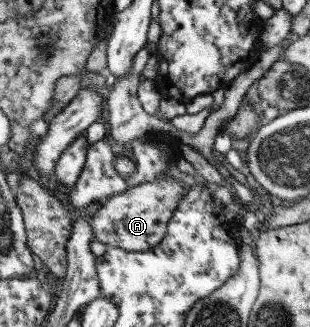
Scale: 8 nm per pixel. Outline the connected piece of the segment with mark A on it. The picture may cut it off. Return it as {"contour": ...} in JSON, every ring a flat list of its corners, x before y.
{"contour":[[163,176,162,180,144,182,128,187,124,192,110,195,89,218,93,240,130,252,154,247,166,234,166,225,172,211,188,188,178,181,174,177]]}

